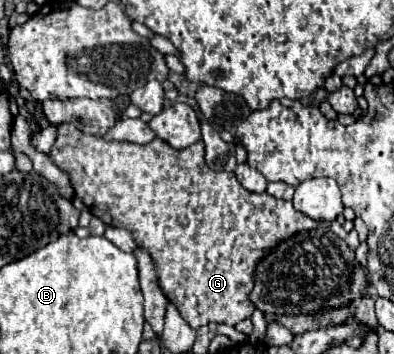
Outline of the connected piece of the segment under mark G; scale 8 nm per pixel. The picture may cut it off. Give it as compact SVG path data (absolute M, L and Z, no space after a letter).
M61 124L57 142L59 144L55 144L49 158L57 168L69 174L75 196L107 226L129 230L137 246L151 254L159 288L195 330L209 322L235 326L237 322L249 318L255 310L249 294L255 284L253 272L259 260L263 260L271 248L289 236L319 226L319 222L297 212L291 202L281 202L267 192L253 194L245 190L233 172L213 172L205 164L203 142L185 150L175 150L161 138L155 138L149 144L105 142L97 136L81 132L73 124Z

